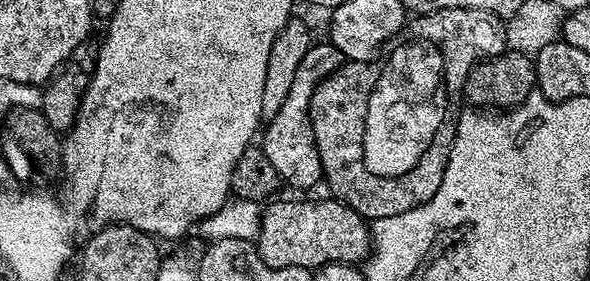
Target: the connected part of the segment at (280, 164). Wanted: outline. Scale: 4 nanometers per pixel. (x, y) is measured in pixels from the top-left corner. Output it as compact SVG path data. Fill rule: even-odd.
M317 41L308 49L306 56L302 56L302 62L294 72L294 80L290 83L290 92L287 93L282 108L278 108L278 112L267 119L262 130L262 138L264 134L262 149L266 160L270 160L281 183L288 185L289 182L296 190L308 190L316 181L318 183L321 181L320 157L316 151L316 141L308 119L308 105L318 83L334 73L345 61L344 54L338 52L338 48L334 48L331 41L323 41Z

